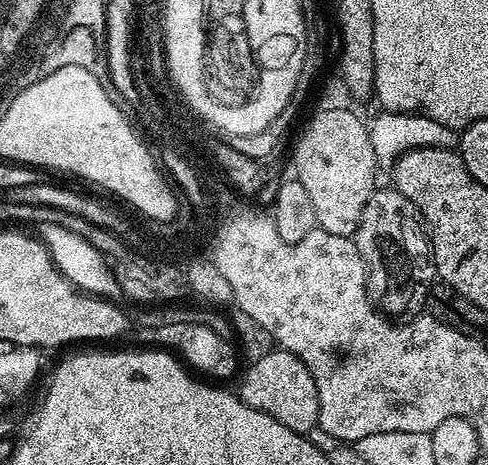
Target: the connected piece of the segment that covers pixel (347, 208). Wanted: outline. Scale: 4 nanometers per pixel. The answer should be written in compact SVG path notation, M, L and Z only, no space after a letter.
M338 104L330 111L314 113L293 150L292 173L309 193L318 227L347 238L356 233L368 198L378 189L379 167L366 119L344 108Z

